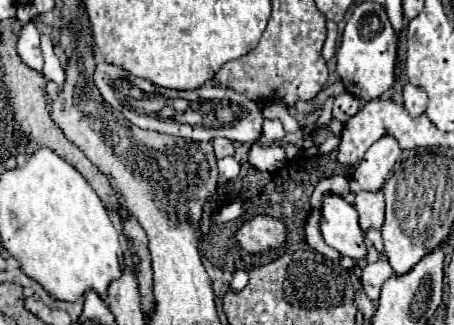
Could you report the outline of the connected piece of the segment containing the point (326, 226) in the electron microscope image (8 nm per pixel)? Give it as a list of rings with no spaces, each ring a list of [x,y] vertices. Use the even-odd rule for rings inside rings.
[[[326,195],[322,203],[322,237],[324,241],[356,261],[366,257],[364,231],[358,221],[358,211],[338,195]]]

